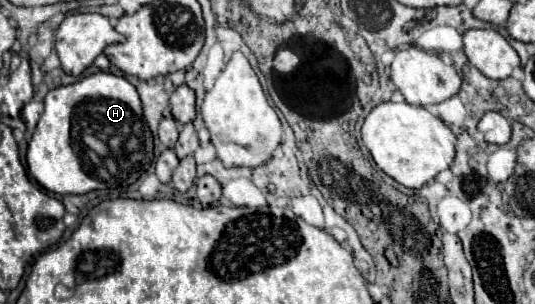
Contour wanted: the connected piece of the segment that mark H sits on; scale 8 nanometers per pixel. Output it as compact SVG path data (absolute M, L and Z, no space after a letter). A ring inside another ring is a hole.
M105 71L89 75L73 85L51 89L45 97L45 109L27 149L29 173L41 187L59 195L83 195L95 189L129 187L147 171L151 161L153 135L143 117L137 89L125 77L117 77ZM75 127L97 127L93 129L93 135L99 135L101 141L109 143L111 151L121 151L121 167L113 173L109 169L103 173L85 171L81 159L77 159L77 153L71 147Z

